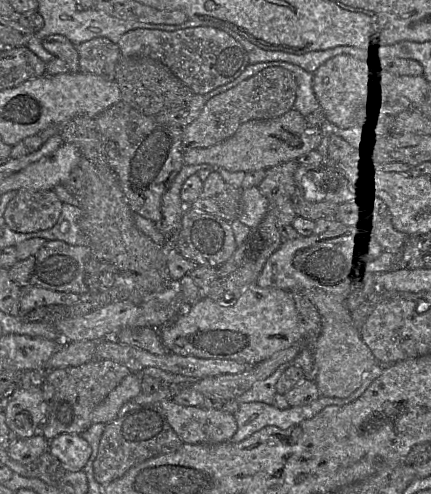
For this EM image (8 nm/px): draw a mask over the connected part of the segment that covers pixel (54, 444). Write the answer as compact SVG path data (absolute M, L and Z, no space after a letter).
M61 434L50 441L49 452L71 471L80 471L86 466L92 448L78 434Z

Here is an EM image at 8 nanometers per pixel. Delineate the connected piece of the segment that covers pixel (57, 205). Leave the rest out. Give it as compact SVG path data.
M18 190L4 212L7 226L15 232L33 233L52 228L63 203L53 190Z

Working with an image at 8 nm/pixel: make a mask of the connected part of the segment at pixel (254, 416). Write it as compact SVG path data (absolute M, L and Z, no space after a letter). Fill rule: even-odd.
M394 363L375 364L364 378L361 386L346 398L329 397L321 395L317 400L313 401L308 405L296 407L290 406L286 409L278 409L274 407L272 404L266 404L263 402L240 403L238 411L235 414L233 414L238 424L238 430L231 438L231 441L234 443L241 442L266 426L277 426L281 429L288 429L299 424L303 420L311 419L326 406L349 404L355 399L357 399L360 395L362 395L363 392L372 384L372 382L383 373L383 370L392 364Z

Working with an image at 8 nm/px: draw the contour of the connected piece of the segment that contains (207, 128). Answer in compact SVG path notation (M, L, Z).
M267 67L238 85L219 93L203 106L199 116L182 128L183 153L196 148L206 148L230 138L240 125L251 120L279 117L293 108L297 91L294 74L282 67Z

